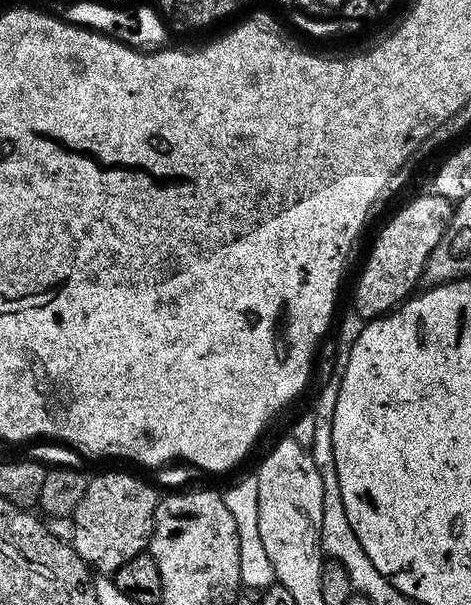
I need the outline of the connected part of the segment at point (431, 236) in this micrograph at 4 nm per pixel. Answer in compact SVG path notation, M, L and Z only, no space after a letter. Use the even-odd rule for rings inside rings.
M434 193L419 195L416 199L409 200L380 229L379 236L376 237L375 244L372 245L371 252L368 253L367 260L363 263L363 272L360 273L359 280L355 283L355 311L360 315L360 320L370 321L379 318L380 315L387 314L389 311L394 311L404 299L408 298L420 286L425 261L429 261L429 253L433 253L437 241L441 241L441 237L451 220L452 210L453 203L450 199Z

